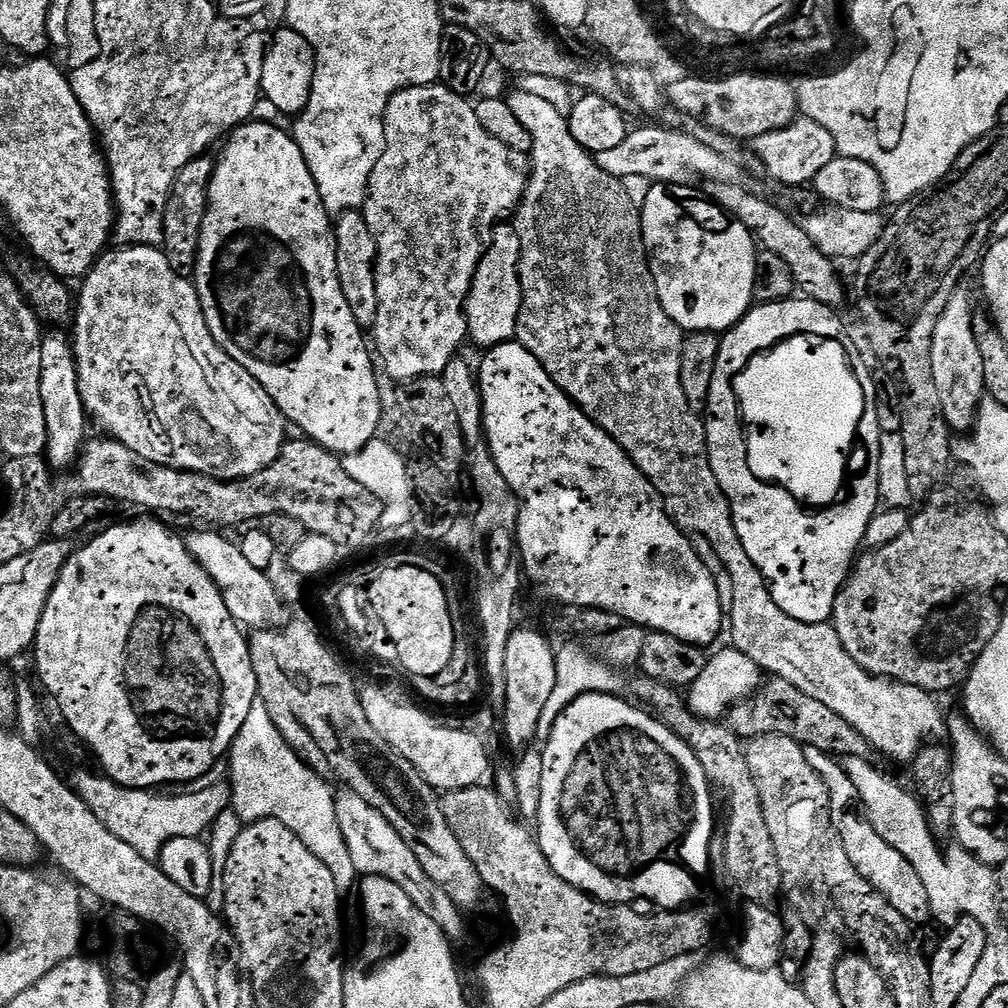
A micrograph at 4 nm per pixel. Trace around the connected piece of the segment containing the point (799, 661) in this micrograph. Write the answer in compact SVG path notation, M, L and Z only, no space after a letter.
M513 92L513 96L507 97L510 110L514 110L514 118L518 118L532 135L528 185L514 213L514 227L521 240L521 310L515 343L530 350L572 403L622 446L634 466L638 466L653 484L657 494L663 496L668 517L681 532L701 536L712 547L732 583L730 628L732 624L731 643L736 649L765 673L798 686L802 694L818 698L818 702L830 706L838 718L846 718L846 722L866 738L869 749L876 751L877 748L882 755L907 765L921 747L945 735L946 716L936 705L937 697L918 686L885 680L883 676L862 670L842 646L831 623L798 622L774 602L758 566L750 562L750 554L746 554L746 546L742 546L742 538L738 538L728 499L718 486L718 478L714 478L704 420L690 410L686 396L682 394L680 367L686 333L672 321L670 314L666 314L658 298L658 286L654 286L654 274L648 265L648 251L644 245L641 205L632 199L625 181L606 174L606 170L596 165L595 155L574 142L566 117L558 114L550 102L535 94Z

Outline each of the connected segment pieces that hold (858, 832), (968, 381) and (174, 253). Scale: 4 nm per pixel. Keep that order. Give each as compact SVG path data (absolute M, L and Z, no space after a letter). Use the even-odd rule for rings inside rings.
M805 748L804 753L806 762L810 762L810 766L818 770L822 782L826 782L826 790L830 794L828 809L842 838L842 846L846 846L846 855L850 857L850 862L854 862L854 870L858 870L858 874L862 874L862 878L866 878L876 892L881 892L886 902L890 902L890 906L894 906L894 910L898 910L898 914L902 914L909 925L929 923L932 911L926 898L926 886L922 886L922 878L918 878L918 870L914 870L914 866L910 866L910 862L906 862L906 858L902 858L902 854L874 830L864 814L852 809L856 792L843 763L822 750Z
M957 288L946 310L942 310L942 318L938 318L938 326L934 326L934 338L930 346L930 366L934 366L934 382L938 386L938 399L942 401L942 414L948 427L956 434L967 433L975 425L986 396L984 359L982 350L978 350L978 338L972 325L972 296L966 288Z
M205 154L186 162L182 170L178 170L178 178L174 178L174 186L168 192L168 201L164 211L164 242L162 251L166 262L170 262L170 270L179 276L191 277L196 270L202 222L208 209L208 187L212 181L214 160Z

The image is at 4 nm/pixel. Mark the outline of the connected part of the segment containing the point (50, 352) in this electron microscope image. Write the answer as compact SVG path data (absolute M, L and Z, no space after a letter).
M52 330L42 342L42 402L46 410L46 430L48 447L46 459L53 469L71 469L80 459L80 450L86 443L84 420L86 413L82 394L78 390L78 370L76 355L72 352L70 336L67 331Z

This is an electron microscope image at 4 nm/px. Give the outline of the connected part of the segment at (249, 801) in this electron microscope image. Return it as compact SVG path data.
M257 699L242 722L242 730L234 738L230 749L230 783L232 808L244 819L277 820L282 822L334 874L334 882L342 894L355 889L358 875L335 813L336 792L325 777L319 776L307 760L303 760L282 738L270 710Z

